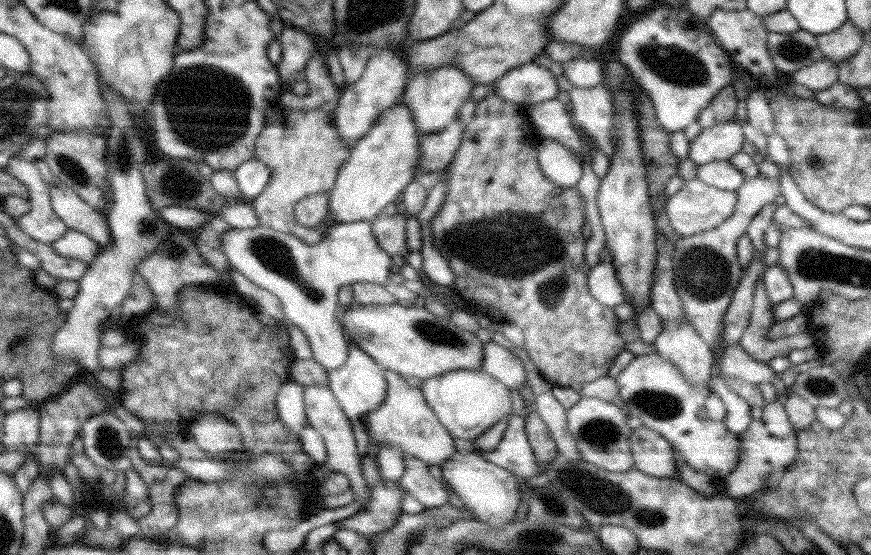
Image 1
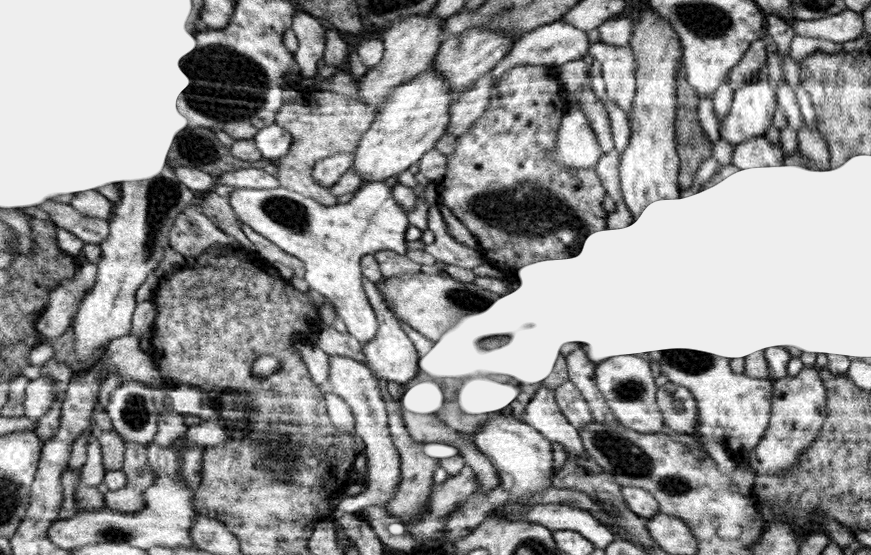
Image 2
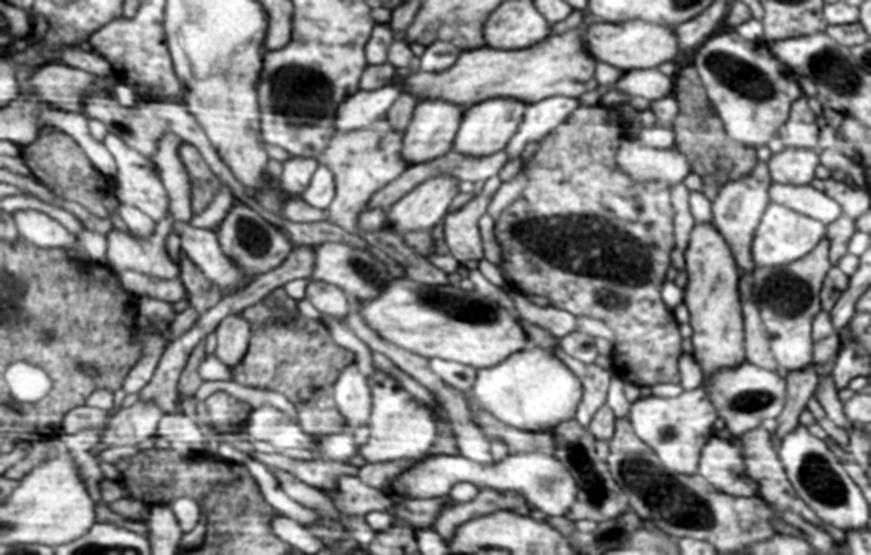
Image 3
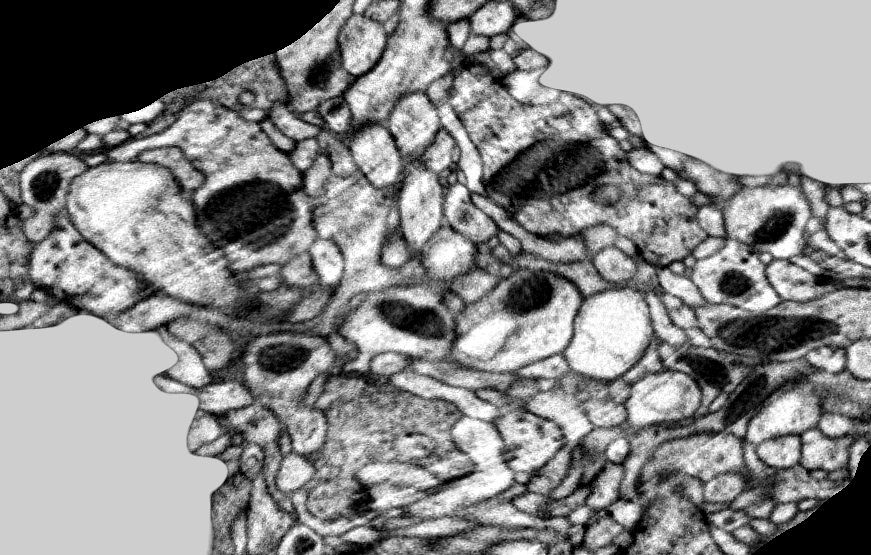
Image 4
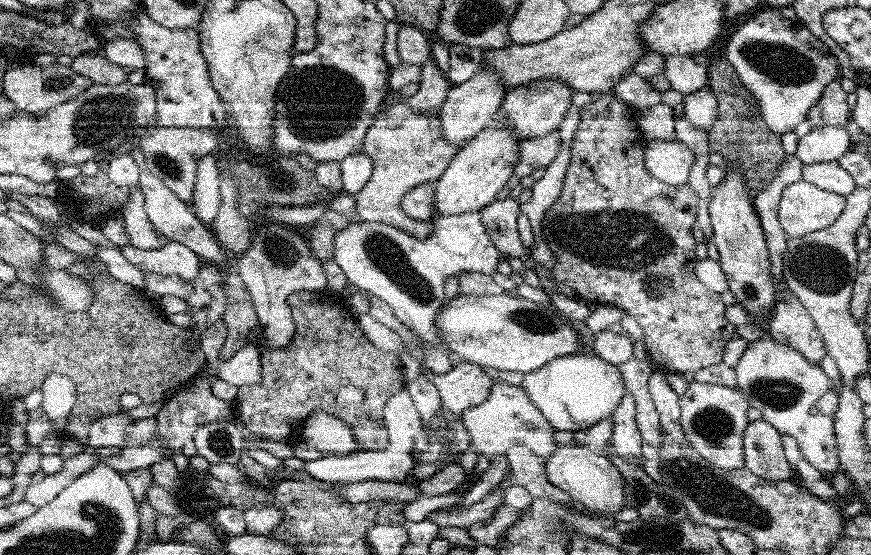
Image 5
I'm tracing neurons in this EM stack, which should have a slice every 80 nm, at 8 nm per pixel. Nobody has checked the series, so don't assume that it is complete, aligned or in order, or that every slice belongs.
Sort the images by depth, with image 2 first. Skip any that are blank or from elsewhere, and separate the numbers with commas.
2, 1, 5, 4, 3

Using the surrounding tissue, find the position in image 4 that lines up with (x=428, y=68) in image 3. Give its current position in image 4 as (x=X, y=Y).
(x=331, y=126)

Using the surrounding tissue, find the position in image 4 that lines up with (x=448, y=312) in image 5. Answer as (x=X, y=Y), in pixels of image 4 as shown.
(x=470, y=334)

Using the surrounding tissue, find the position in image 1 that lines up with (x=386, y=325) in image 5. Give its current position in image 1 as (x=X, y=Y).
(x=278, y=320)

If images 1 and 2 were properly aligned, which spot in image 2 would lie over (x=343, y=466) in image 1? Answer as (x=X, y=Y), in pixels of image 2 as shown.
(x=368, y=437)

